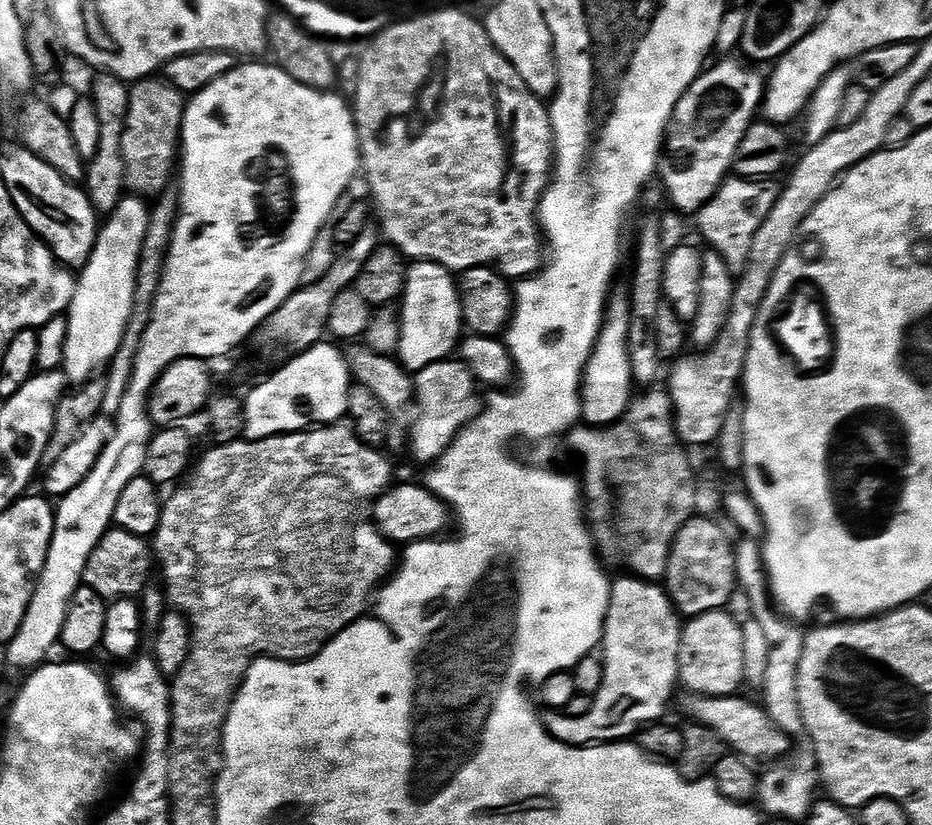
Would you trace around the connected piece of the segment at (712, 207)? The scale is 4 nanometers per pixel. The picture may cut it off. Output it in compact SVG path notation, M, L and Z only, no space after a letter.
M729 178L720 185L720 189L695 213L694 220L704 235L704 240L734 270L743 269L748 261L750 242L754 242L754 234L758 234L758 226L766 222L766 214L774 210L774 202L780 197L780 188L775 179L741 180Z

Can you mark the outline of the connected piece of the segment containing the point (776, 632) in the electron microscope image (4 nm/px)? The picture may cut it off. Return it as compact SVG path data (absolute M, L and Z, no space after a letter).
M744 538L735 545L736 549L736 583L739 591L744 592L748 599L748 608L751 619L757 620L766 633L768 651L766 661L766 678L762 685L764 700L762 707L764 713L789 738L803 737L804 719L798 702L798 662L802 662L805 633L800 632L801 625L785 618L774 607L772 602L772 589L768 586L768 571L764 565L764 549L755 539Z

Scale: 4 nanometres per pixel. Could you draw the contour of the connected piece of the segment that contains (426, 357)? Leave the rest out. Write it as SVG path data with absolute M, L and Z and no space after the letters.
M429 260L413 263L408 269L403 304L404 308L399 309L402 322L398 353L400 363L415 374L434 362L449 359L457 351L465 331L457 277Z

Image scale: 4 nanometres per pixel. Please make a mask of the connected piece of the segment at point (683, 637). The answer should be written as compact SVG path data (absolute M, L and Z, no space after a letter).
M731 611L707 612L701 616L691 617L680 629L678 646L679 683L688 687L693 696L735 696L745 687L742 670L742 624L731 616Z

